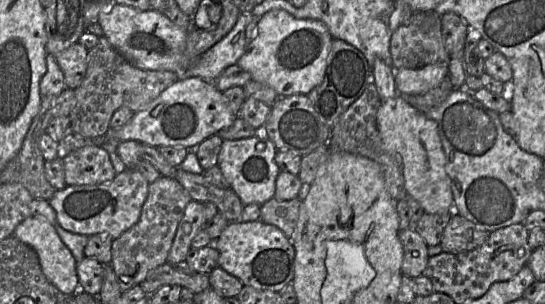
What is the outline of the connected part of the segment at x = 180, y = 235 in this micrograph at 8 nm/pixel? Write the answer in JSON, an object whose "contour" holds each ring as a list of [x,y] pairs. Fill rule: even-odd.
{"contour":[[[191,200],[184,211],[168,254],[167,263],[173,266],[185,262],[188,253],[192,250],[192,241],[202,230],[205,219],[203,206],[196,200]]]}

